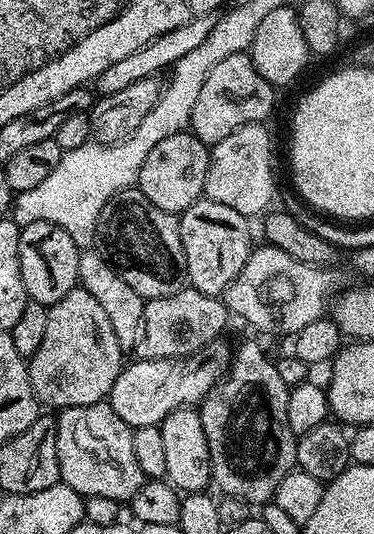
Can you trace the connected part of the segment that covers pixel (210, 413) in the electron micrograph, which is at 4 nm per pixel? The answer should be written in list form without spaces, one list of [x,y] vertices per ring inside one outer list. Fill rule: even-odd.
[[[247,340],[239,348],[235,361],[230,361],[225,375],[211,393],[198,405],[197,411],[203,417],[205,434],[211,451],[211,479],[214,487],[220,488],[223,496],[241,498],[252,506],[262,506],[274,497],[281,478],[296,467],[296,435],[289,430],[289,385],[281,382],[277,366],[272,357],[263,353],[263,348],[255,340]]]

